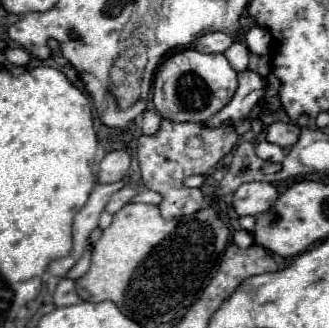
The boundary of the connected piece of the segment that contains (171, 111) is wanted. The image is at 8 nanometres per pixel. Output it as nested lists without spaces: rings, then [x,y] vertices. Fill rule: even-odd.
[[[193,48],[171,54],[155,72],[153,102],[161,118],[171,122],[207,122],[231,102],[237,90],[237,72],[223,54],[203,54]]]

